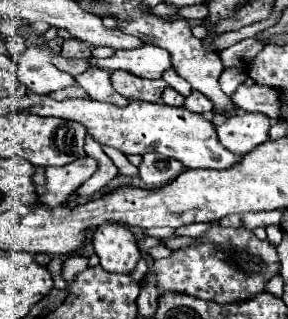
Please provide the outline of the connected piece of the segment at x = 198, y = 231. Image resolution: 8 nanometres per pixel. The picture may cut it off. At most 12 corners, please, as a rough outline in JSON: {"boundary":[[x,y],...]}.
{"boundary":[[196,223],[174,229],[176,237],[202,237],[210,223]]}

